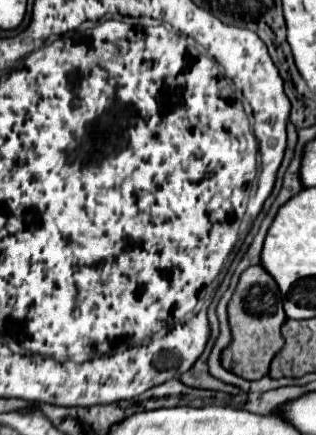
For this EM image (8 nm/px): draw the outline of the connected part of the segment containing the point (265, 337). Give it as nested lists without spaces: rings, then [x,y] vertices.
[[[261,266],[247,268],[241,274],[239,284],[229,300],[227,314],[231,328],[231,344],[221,352],[223,368],[245,380],[259,380],[267,376],[273,356],[283,346],[283,338],[279,330],[287,318],[283,312],[283,304],[279,300],[279,290],[275,280]]]

